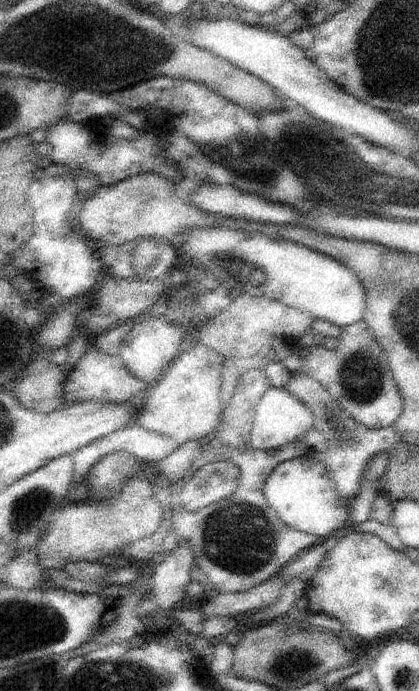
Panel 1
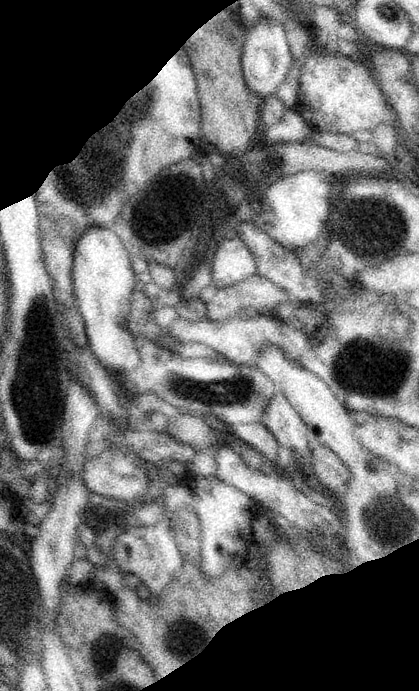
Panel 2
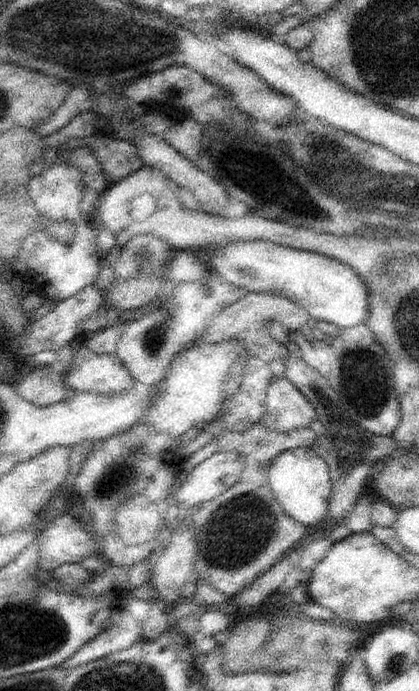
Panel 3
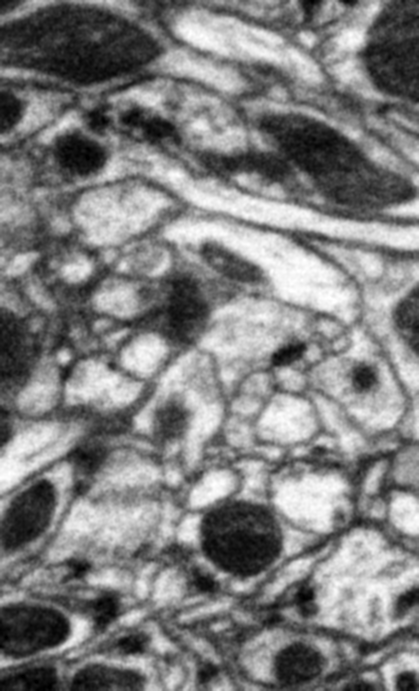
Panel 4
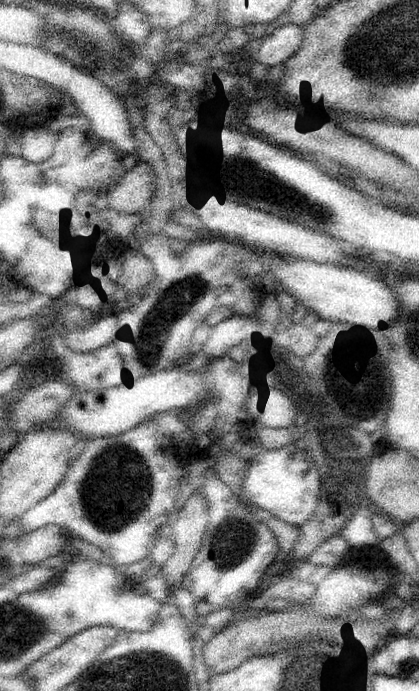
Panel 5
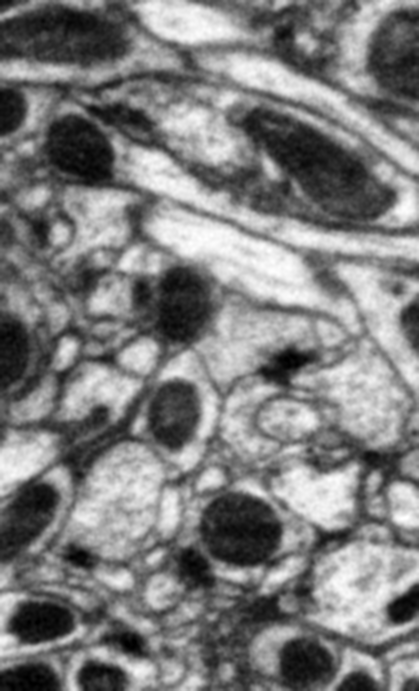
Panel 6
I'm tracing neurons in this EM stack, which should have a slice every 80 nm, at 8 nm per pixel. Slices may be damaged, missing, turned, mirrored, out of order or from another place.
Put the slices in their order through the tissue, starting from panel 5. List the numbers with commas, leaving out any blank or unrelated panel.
5, 2, 3, 1, 4, 6

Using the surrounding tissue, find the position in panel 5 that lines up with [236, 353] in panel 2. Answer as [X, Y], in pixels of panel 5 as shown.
[186, 366]

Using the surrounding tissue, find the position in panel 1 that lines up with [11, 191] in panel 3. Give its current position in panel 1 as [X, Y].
[8, 191]

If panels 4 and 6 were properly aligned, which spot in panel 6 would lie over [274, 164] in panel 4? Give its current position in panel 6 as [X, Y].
[271, 172]

